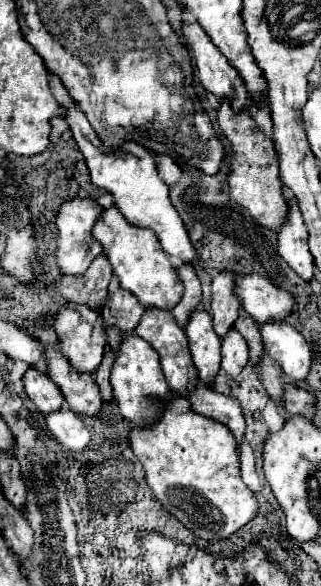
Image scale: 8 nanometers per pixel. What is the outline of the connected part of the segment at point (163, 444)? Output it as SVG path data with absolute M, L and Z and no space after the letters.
M174 397L154 427L134 427L130 447L146 469L154 497L164 495L162 505L194 535L226 539L256 517L260 505L240 477L240 455L234 435L222 423L194 413L188 399Z

